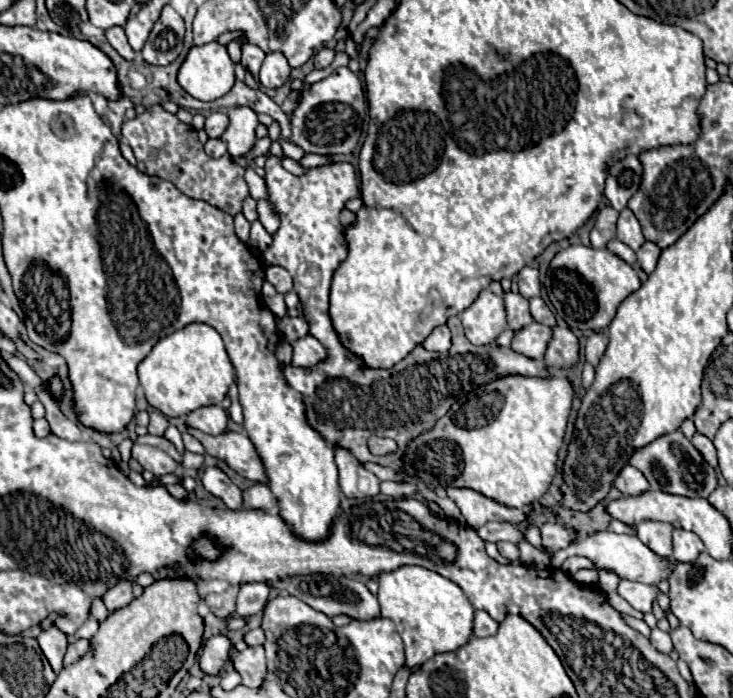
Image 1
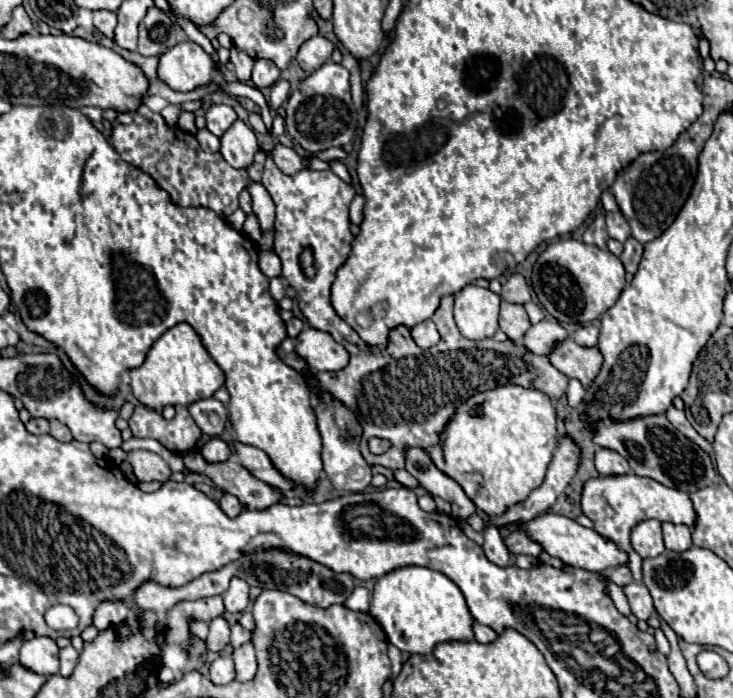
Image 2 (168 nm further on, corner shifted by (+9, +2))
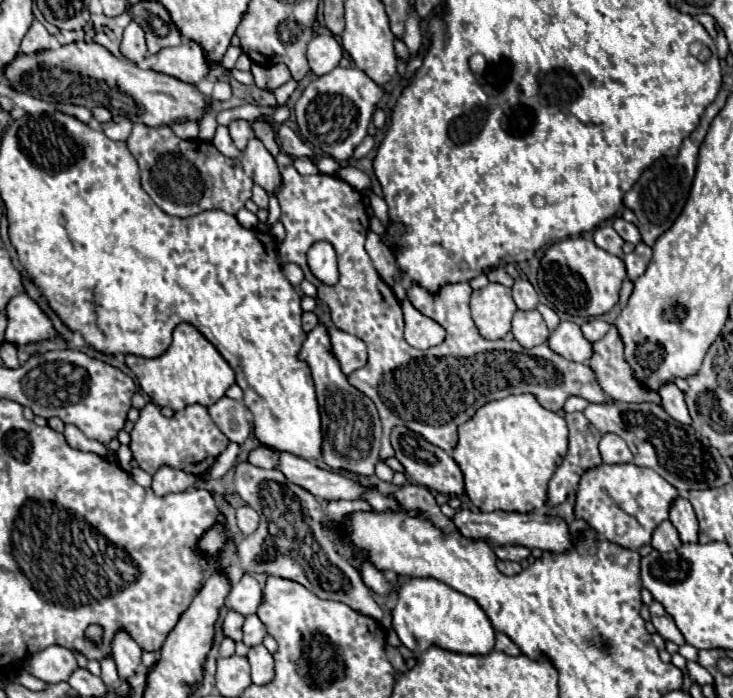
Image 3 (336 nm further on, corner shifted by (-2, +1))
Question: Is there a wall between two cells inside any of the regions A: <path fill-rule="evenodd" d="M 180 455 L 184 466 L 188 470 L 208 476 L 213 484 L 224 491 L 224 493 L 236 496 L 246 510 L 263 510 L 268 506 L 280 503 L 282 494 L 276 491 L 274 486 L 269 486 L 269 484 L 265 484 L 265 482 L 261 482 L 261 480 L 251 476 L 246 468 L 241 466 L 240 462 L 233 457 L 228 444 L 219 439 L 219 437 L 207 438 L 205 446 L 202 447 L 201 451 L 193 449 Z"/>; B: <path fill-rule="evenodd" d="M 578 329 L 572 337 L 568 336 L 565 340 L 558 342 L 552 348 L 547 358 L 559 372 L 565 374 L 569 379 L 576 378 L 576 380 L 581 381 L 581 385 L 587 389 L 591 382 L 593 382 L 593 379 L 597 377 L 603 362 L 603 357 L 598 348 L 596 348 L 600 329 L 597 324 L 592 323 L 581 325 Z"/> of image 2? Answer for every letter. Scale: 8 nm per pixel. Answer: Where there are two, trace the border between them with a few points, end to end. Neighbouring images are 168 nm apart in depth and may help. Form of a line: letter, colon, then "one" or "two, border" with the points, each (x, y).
A: two, border (200, 451), (200, 454), (207, 461), (222, 461), (233, 457)
B: two, border (572, 336), (572, 339), (580, 345), (595, 347)

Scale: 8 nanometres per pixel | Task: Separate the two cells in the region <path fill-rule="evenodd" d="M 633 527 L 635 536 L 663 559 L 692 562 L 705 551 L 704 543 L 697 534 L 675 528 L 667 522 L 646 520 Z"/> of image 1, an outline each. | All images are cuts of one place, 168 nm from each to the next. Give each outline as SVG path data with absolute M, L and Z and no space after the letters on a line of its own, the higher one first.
M646 520L633 526L641 542L646 544L655 555L672 561L673 559L673 530L672 524Z
M681 528L673 530L673 559L692 562L703 551L705 551L704 543L697 534Z

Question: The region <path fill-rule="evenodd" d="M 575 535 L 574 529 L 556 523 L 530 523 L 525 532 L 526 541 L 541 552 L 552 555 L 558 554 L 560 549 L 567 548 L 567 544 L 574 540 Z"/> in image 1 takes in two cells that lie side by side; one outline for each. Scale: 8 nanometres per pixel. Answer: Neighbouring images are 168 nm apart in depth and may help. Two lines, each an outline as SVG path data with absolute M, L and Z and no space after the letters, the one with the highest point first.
M530 523L529 527L526 529L525 538L526 541L530 542L530 544L534 545L538 550L545 552L541 545L539 524Z
M540 523L539 529L542 549L552 555L558 554L560 549L567 548L567 544L570 544L576 535L574 529L556 523Z

